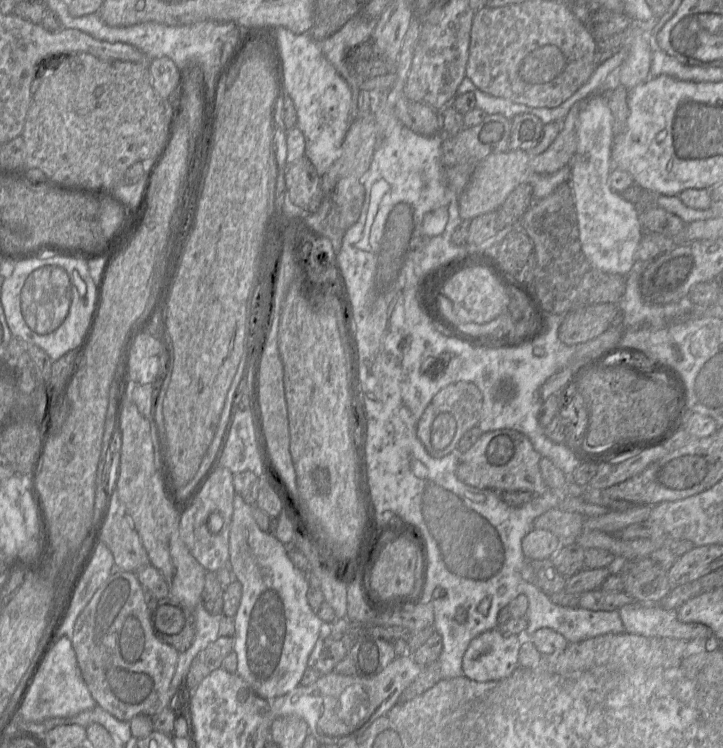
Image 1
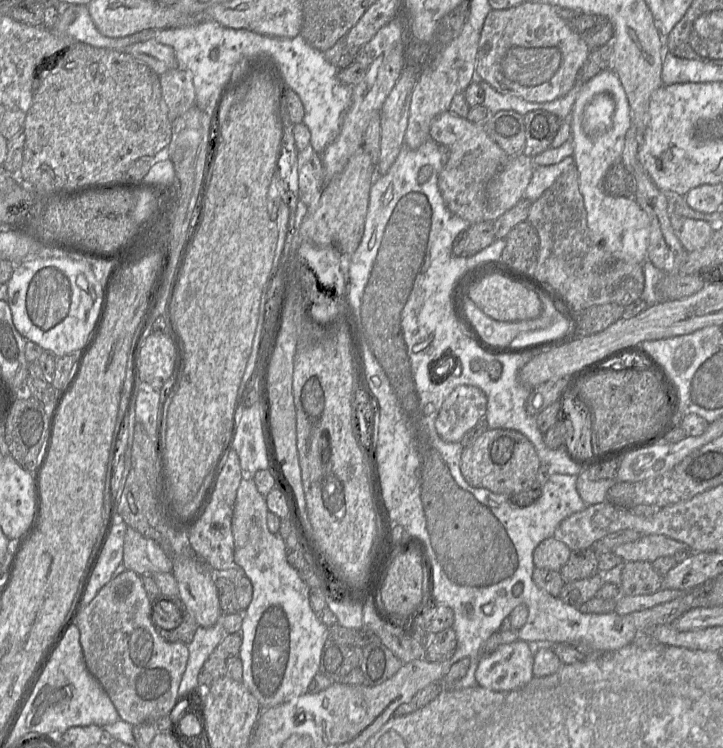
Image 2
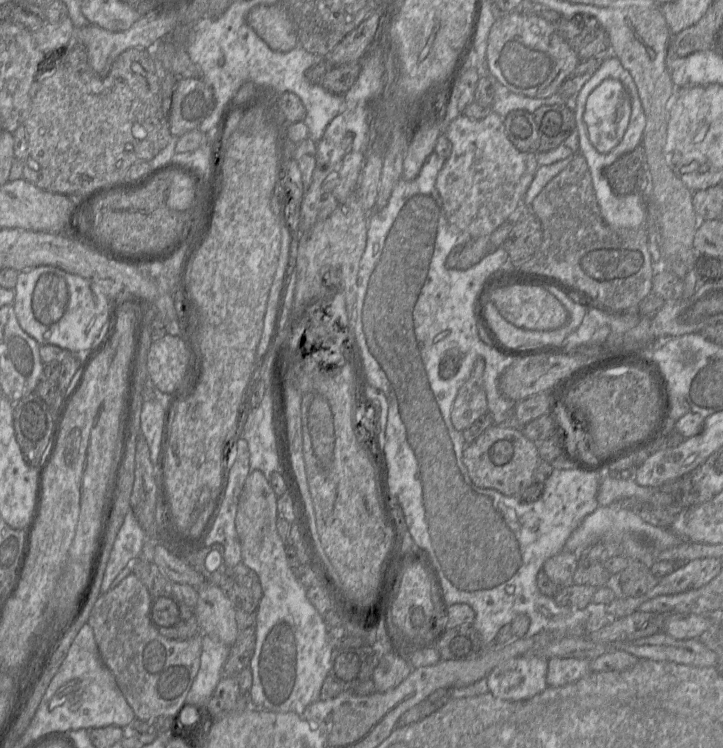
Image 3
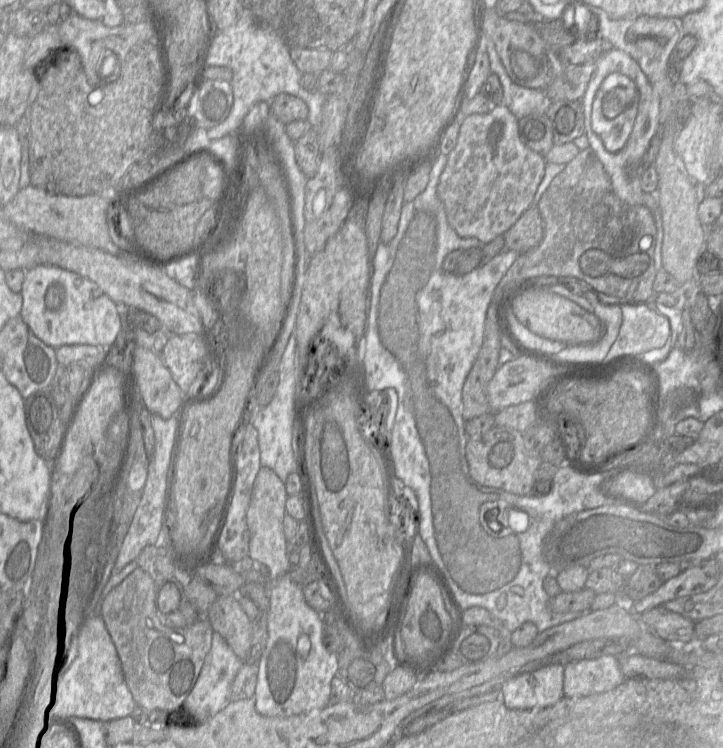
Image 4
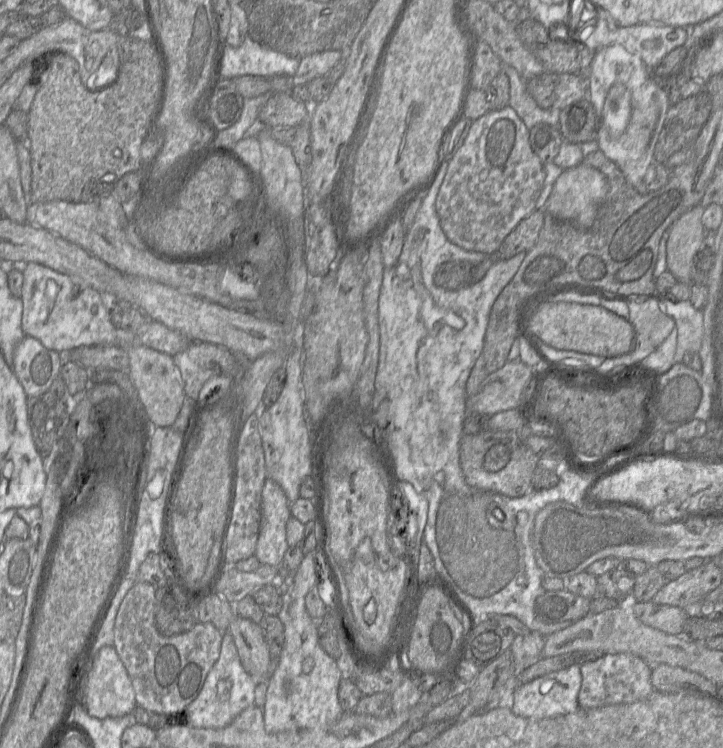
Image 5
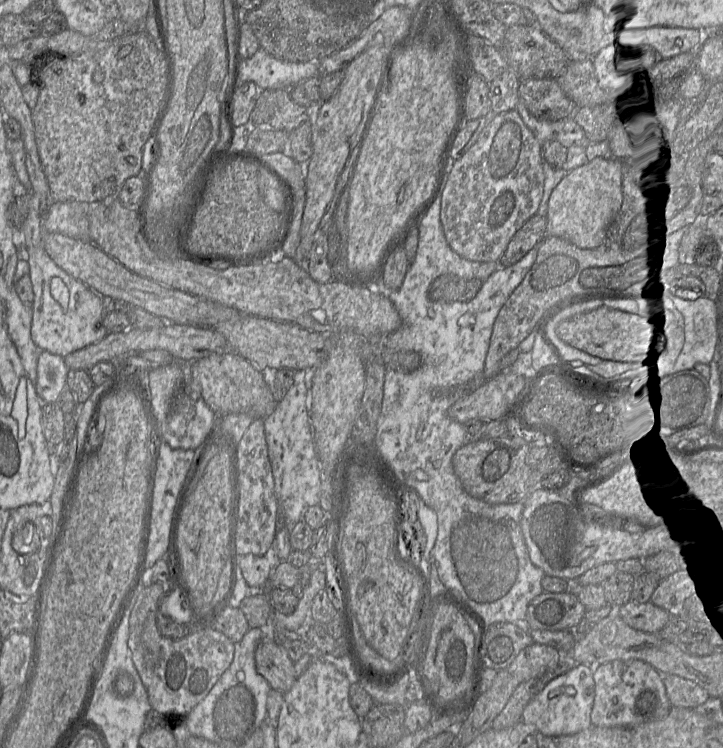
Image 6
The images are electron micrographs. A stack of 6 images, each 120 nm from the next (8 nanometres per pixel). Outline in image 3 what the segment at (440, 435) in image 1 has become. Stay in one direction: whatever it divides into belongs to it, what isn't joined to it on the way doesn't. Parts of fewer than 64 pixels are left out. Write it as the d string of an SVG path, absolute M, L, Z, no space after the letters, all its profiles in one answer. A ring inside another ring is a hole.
M478 358L470 378L459 388L451 410L451 422L458 431L464 431L488 412L487 396L483 384L485 360Z

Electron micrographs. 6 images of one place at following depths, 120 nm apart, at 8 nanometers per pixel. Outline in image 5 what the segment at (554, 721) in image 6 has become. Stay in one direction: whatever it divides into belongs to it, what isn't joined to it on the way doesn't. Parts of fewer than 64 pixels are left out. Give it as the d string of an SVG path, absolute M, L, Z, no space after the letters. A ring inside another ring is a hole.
M572 665L518 686L513 692L513 713L522 717L541 719L575 712L580 708L578 704L582 682L580 666Z

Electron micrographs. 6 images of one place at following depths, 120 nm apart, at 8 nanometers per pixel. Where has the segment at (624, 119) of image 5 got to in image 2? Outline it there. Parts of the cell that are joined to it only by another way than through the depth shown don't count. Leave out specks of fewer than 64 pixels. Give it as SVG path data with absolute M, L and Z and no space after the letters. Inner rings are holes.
M607 94L596 95L587 105L583 115L583 129L590 138L598 138L613 126L615 101Z

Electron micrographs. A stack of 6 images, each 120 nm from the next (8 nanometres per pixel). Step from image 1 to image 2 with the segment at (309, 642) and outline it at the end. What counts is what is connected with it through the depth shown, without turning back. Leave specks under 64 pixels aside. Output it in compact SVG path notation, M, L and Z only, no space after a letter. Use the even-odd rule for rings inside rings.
M242 479L237 490L231 525L234 563L241 567L245 576L250 579L253 597L244 611L239 658L243 666L242 682L260 703L262 710L308 693L309 684L319 673L322 651L328 640L328 628L311 606L310 588L301 579L299 571L288 563L284 540L279 534L271 533L267 527L268 513L266 499L257 490L253 479Z

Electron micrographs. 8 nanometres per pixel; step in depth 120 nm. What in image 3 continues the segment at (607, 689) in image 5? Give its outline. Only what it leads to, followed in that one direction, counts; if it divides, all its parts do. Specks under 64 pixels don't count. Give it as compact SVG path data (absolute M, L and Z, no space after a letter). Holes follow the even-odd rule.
M551 658L548 660L548 686L559 687L574 683L591 672L590 660L579 658Z

